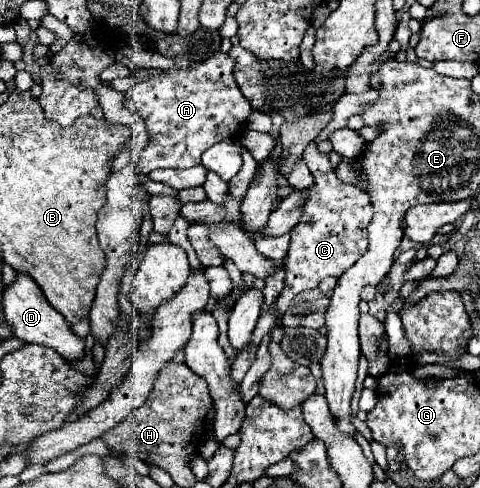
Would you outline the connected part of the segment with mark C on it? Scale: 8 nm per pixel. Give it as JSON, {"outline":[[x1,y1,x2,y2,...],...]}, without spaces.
{"outline":[[310,143,306,147,304,159,314,175,314,185,308,187,308,201,304,205,304,215,290,233,292,239,286,255,284,289,276,299,280,315,284,315,294,295,306,289,316,289,320,281,326,277,340,277,368,251,366,225,372,219,370,197,364,191,356,189,354,185,340,181,328,161,328,155,320,155,316,143]]}

